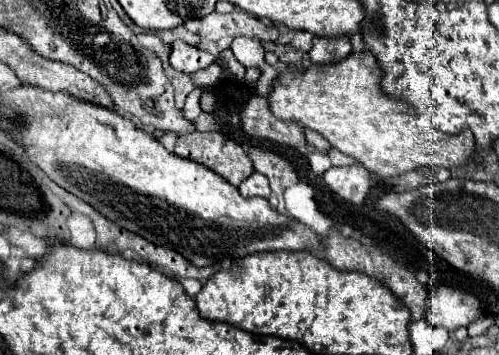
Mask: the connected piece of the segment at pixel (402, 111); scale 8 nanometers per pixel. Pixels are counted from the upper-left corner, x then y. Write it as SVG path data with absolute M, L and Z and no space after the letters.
M368 51L350 53L346 59L330 65L310 65L308 69L284 65L266 99L276 119L294 121L320 133L334 149L354 157L382 179L424 165L464 165L468 157L474 155L472 133L462 131L460 135L446 135L434 127L429 129L432 113L414 113L406 103L384 97L380 91L380 77L382 71Z

